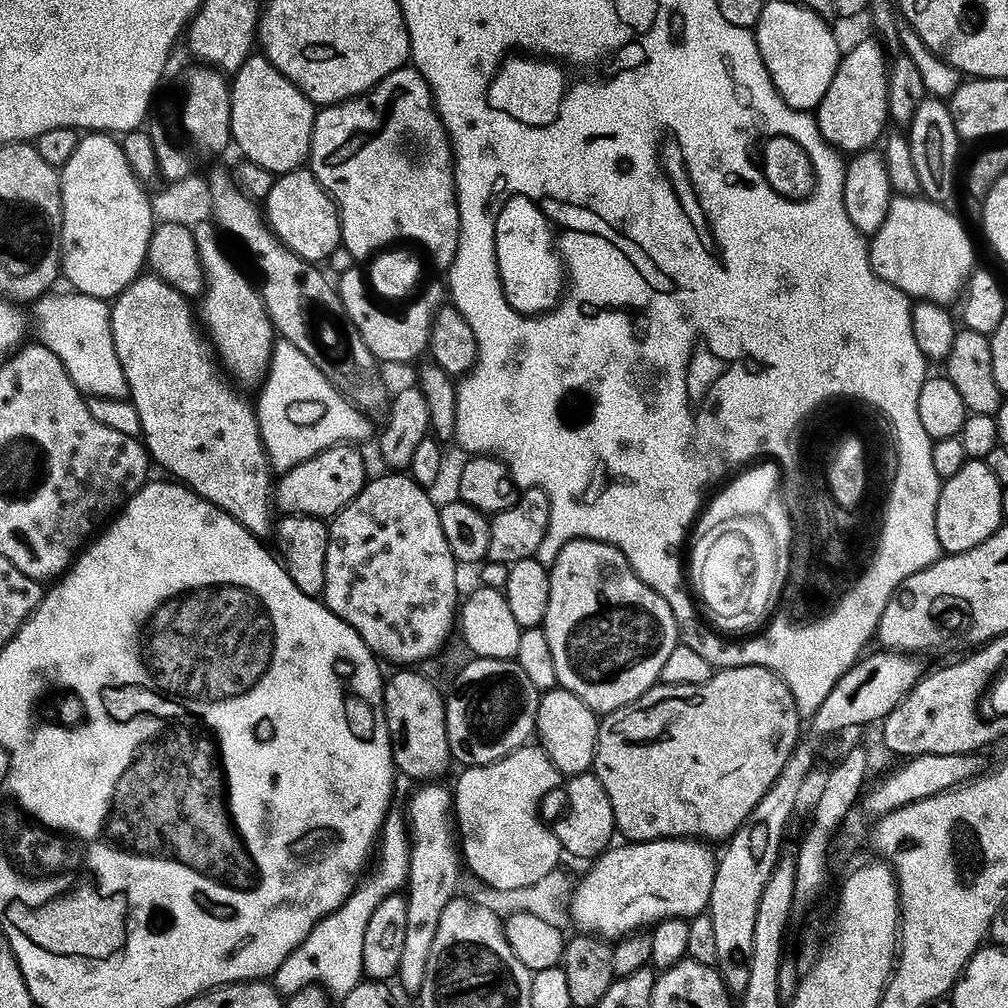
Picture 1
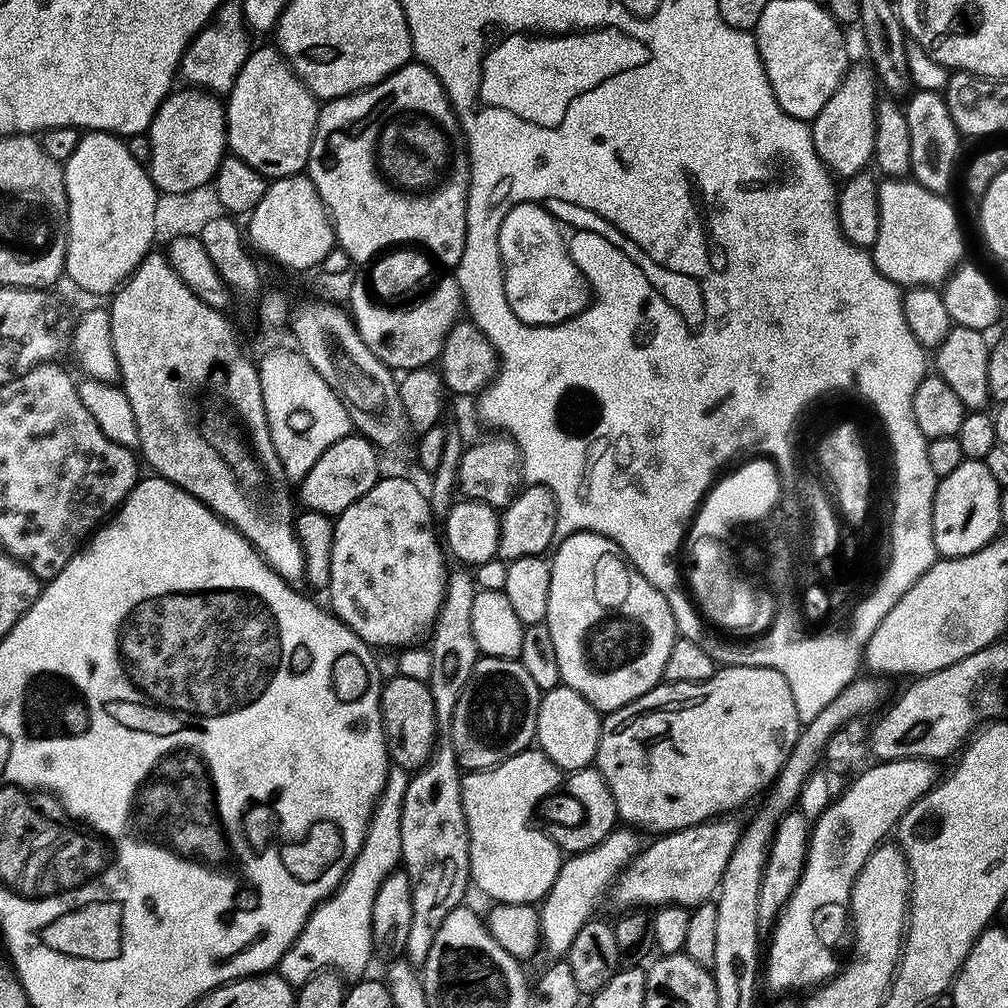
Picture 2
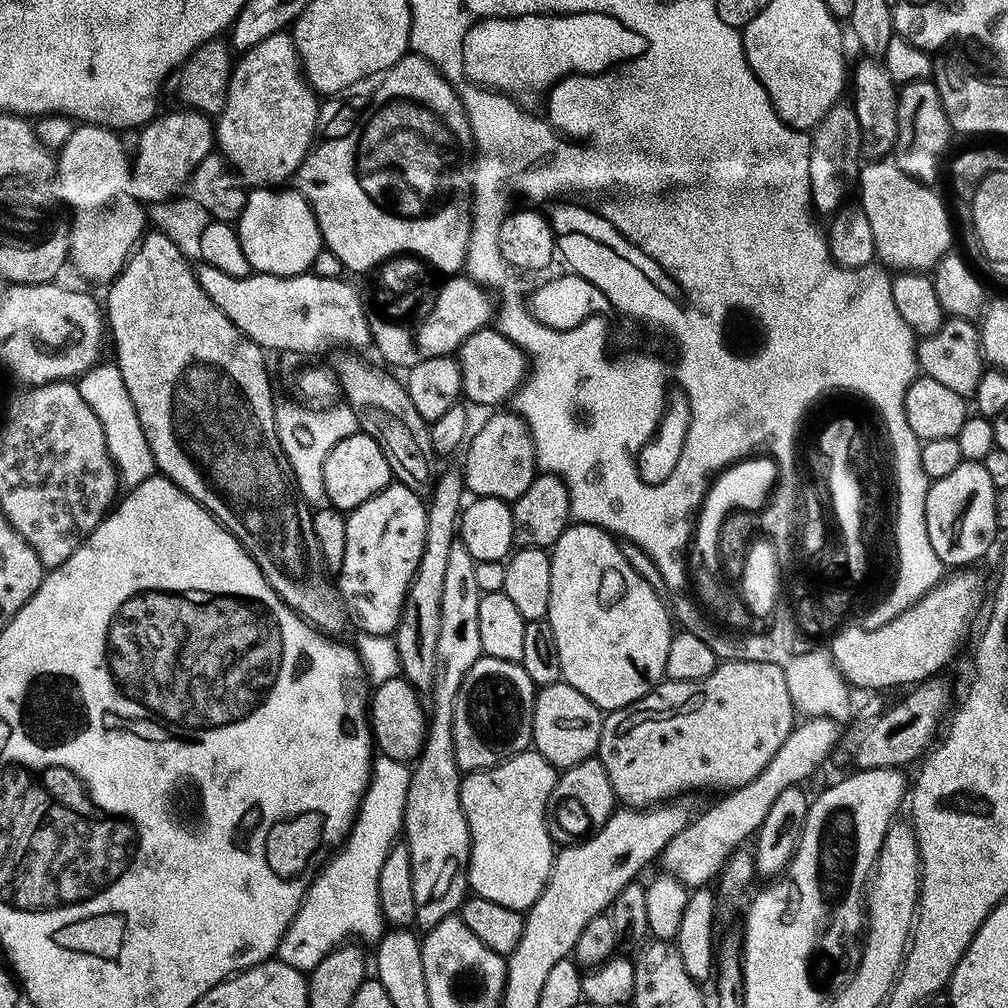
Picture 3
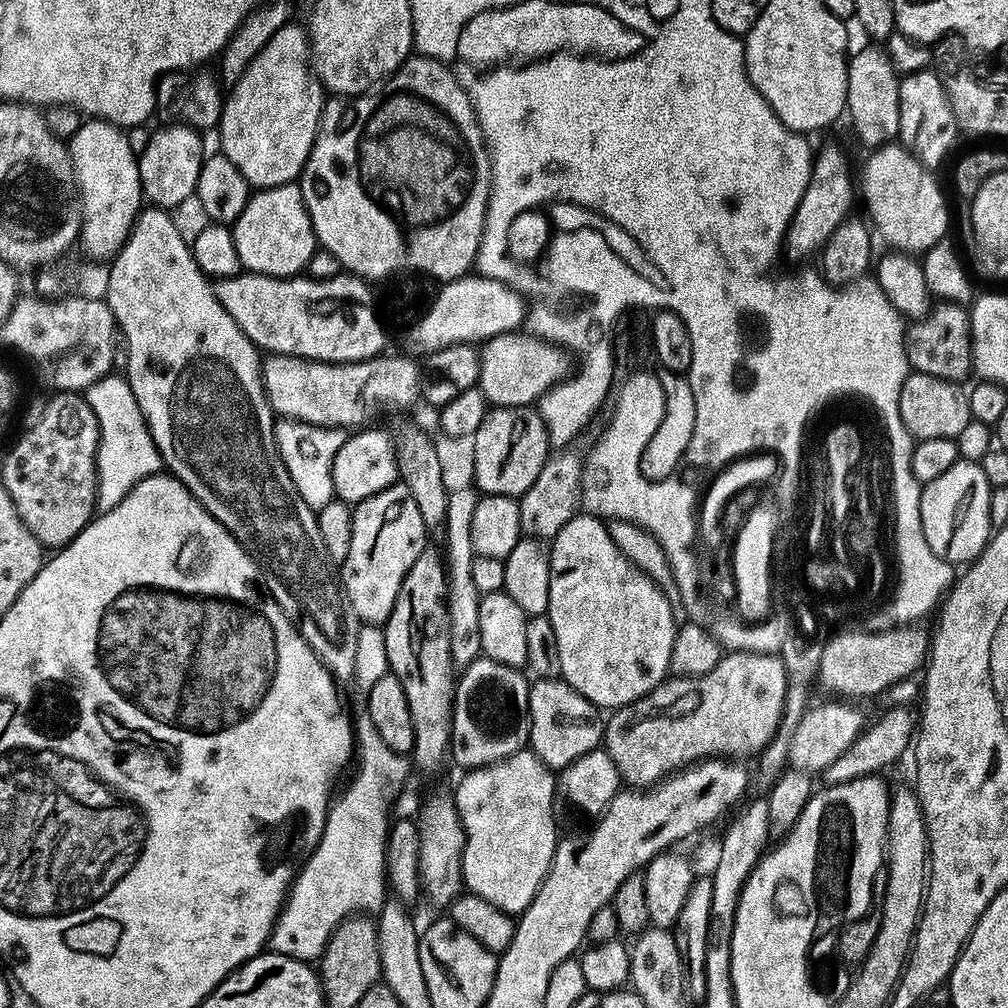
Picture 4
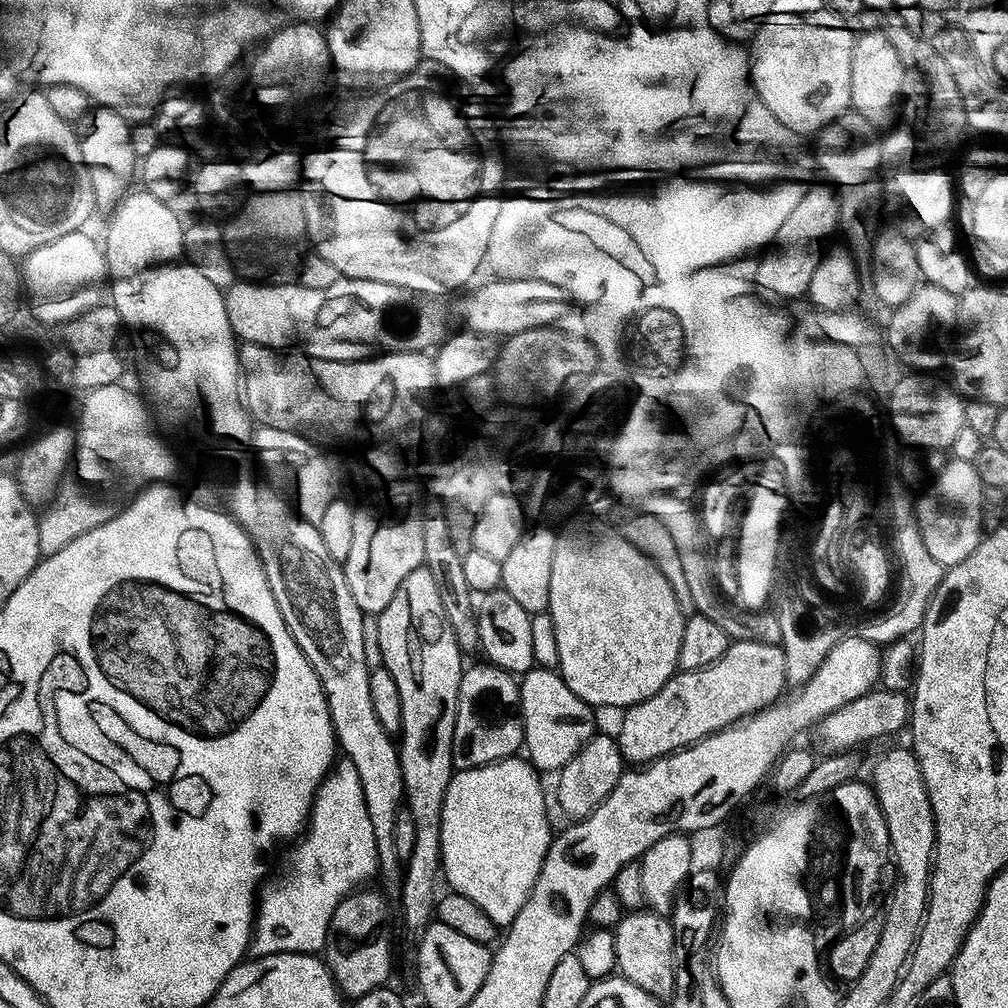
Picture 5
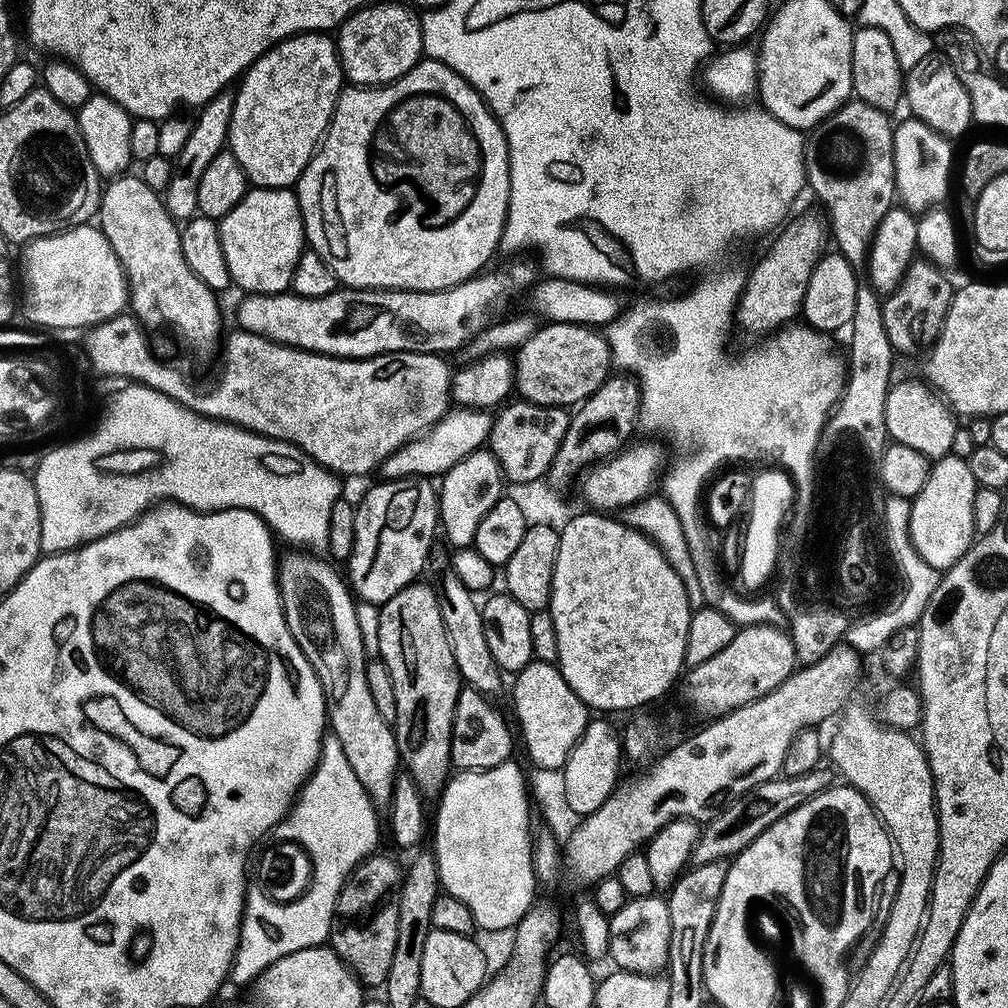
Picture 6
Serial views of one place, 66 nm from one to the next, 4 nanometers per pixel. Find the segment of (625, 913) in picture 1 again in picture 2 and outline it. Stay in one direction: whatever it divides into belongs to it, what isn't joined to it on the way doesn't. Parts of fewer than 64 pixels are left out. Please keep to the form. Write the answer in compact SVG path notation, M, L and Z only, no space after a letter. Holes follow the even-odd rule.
M713 818L677 832L655 837L652 845L641 847L635 858L624 867L610 889L610 900L624 910L637 906L679 906L689 910L715 897L722 874L730 862L730 854L742 831L736 818Z

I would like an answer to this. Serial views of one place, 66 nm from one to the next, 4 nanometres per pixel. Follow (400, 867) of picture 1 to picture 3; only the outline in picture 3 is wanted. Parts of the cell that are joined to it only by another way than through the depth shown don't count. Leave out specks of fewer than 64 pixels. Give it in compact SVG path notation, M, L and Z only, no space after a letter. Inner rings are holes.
M383 754L375 757L368 791L364 793L364 801L360 804L360 810L352 822L352 831L348 833L346 843L337 851L341 852L329 862L328 869L313 884L311 881L307 885L300 910L289 924L284 939L280 941L278 956L285 964L308 974L338 946L343 945L349 939L347 936L361 936L369 946L379 944L384 937L386 921L380 910L379 871L382 870L384 859L402 832L409 775L410 768L407 763L392 760Z

